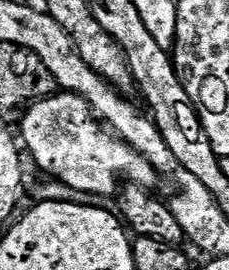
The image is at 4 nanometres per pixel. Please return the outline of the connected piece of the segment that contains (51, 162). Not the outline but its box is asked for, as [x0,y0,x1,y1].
[22,91,161,199]

